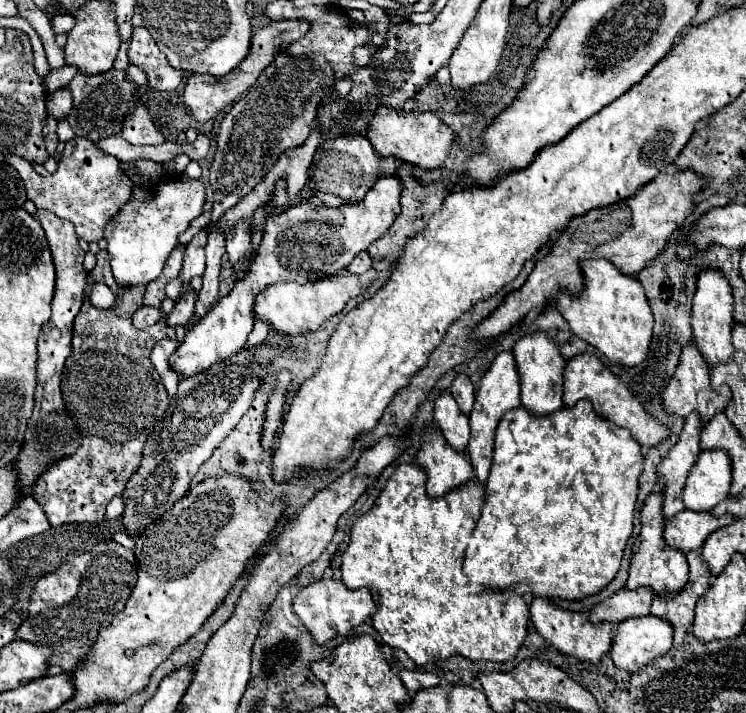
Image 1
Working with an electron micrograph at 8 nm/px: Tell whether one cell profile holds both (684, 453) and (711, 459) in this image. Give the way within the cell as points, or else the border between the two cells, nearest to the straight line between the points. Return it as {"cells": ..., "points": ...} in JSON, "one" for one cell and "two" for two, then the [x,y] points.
{"cells":"two","points":[[685,509],[681,499],[682,492],[688,474],[701,451]]}

